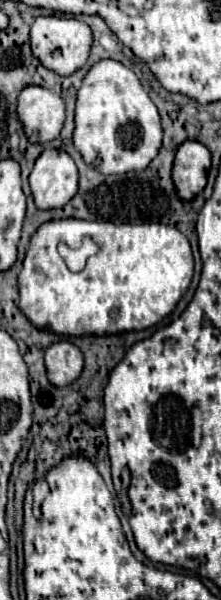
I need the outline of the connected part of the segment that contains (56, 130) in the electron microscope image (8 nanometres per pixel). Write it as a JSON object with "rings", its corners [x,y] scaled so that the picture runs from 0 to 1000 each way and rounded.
{"rings":[[[140,142],[86,155],[77,195],[140,238],[222,238],[276,222],[294,175],[240,152]]]}

